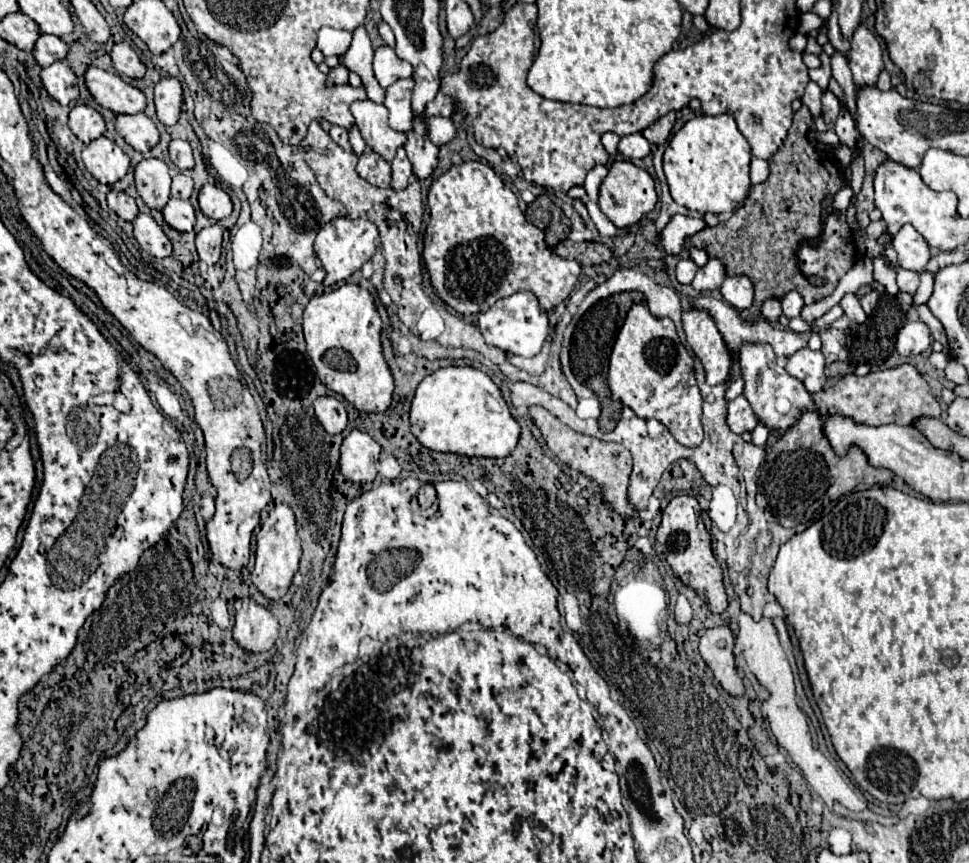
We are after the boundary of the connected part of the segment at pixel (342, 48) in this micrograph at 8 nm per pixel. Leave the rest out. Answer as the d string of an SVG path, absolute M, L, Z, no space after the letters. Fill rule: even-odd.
M324 26L318 32L318 48L324 56L340 56L348 50L352 42L352 32L338 30L332 26Z

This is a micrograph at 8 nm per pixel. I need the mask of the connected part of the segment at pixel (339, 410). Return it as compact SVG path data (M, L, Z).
M334 396L316 398L314 410L316 410L316 418L324 426L324 430L328 430L328 434L340 434L348 424L346 406L342 400L338 400Z

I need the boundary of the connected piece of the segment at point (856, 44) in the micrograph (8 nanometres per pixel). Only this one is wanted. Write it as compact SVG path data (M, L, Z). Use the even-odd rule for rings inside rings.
M860 24L852 36L852 48L848 60L856 86L876 84L876 78L884 68L882 48L874 38L874 34L864 24Z

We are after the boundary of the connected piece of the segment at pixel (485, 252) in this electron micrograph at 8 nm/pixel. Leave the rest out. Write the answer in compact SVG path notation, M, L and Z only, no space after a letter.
M466 162L450 166L448 172L438 176L428 192L430 222L424 230L424 262L438 296L462 314L478 314L488 310L500 298L518 290L532 290L540 298L540 306L550 310L564 302L574 290L582 266L576 260L558 256L546 242L544 232L526 222L516 194L502 182L502 178L482 162Z

